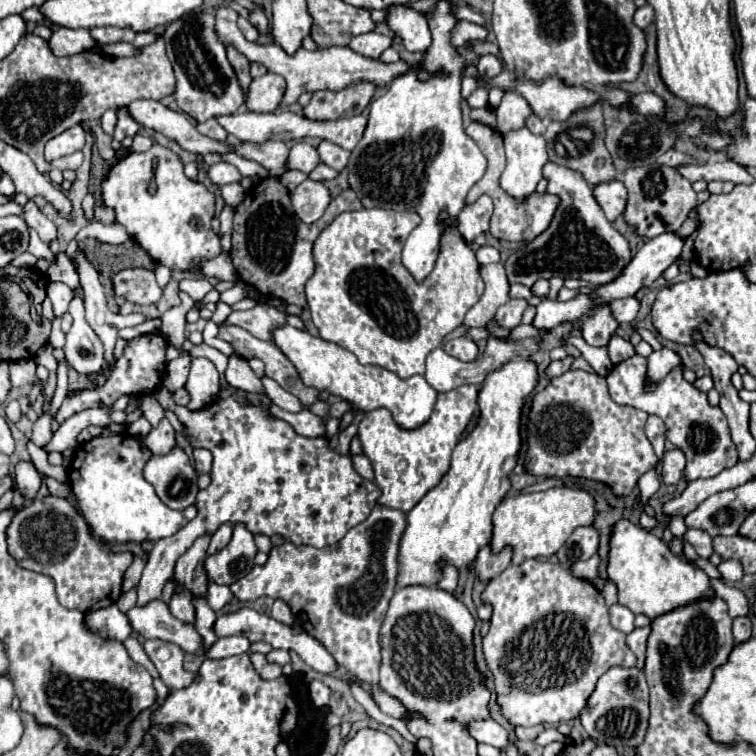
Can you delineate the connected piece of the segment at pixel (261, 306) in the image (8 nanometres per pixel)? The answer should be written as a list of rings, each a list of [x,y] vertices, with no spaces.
[[[258,303],[250,311],[234,311],[224,323],[238,325],[262,341],[272,341],[274,329],[286,325],[286,315],[268,303]]]

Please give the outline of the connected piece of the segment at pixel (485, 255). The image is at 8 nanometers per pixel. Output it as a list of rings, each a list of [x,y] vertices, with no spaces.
[[[480,247],[476,251],[476,257],[482,265],[488,265],[488,263],[498,263],[500,261],[500,253],[494,249],[494,247]]]

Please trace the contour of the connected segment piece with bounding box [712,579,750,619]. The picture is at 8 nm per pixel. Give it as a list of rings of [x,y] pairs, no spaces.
[[[718,579],[712,581],[712,587],[714,587],[716,595],[728,603],[732,619],[734,617],[744,617],[744,615],[750,613],[750,601],[748,601],[748,597],[740,589],[730,587],[730,585],[726,585],[724,581],[718,581]]]

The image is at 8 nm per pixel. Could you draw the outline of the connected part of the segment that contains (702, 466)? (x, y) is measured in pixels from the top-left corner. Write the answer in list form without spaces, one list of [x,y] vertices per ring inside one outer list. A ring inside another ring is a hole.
[[[634,355],[618,365],[606,375],[610,397],[618,405],[630,405],[646,413],[658,415],[666,423],[666,437],[686,455],[686,479],[694,481],[698,477],[716,477],[720,471],[736,465],[736,445],[730,439],[728,423],[720,407],[712,407],[706,393],[698,391],[692,383],[684,381],[682,367],[670,371],[658,383],[646,383],[644,357]]]

